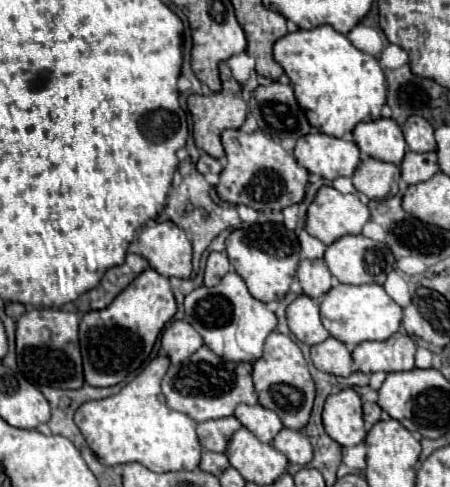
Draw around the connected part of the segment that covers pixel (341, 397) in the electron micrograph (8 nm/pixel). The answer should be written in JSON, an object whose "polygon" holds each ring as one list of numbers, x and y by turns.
{"polygon":[[341,389,327,397,323,407,323,425,331,439,343,447,353,447,365,441,363,403,353,389]]}

